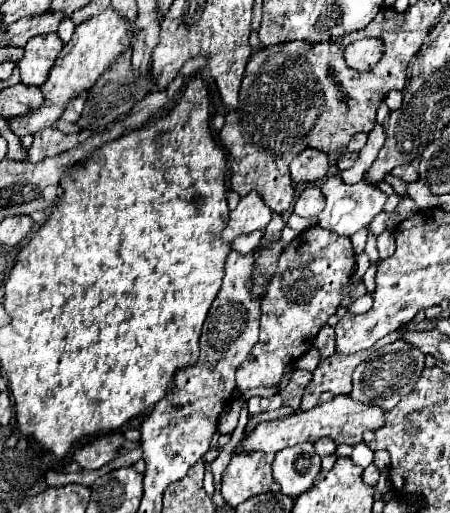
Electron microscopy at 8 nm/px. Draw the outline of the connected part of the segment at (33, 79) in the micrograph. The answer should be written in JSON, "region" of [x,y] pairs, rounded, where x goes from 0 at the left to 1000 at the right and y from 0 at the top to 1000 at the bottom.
{"region":[[[127,64],[64,76],[64,84],[56,88],[56,103],[42,119],[47,162],[91,170],[109,146],[109,131],[118,131],[136,96],[140,96],[140,84]]]}

